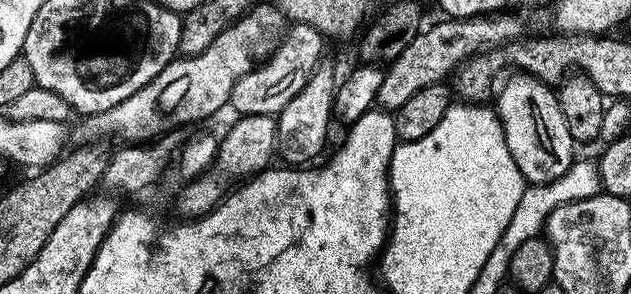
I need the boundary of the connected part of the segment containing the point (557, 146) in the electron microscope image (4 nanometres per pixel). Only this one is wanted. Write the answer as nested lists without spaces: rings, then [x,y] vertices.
[[[514,75],[498,97],[496,112],[502,121],[508,151],[527,183],[550,184],[569,171],[570,165],[576,160],[576,142],[572,135],[568,135],[568,123],[564,123],[557,92],[545,81]]]

